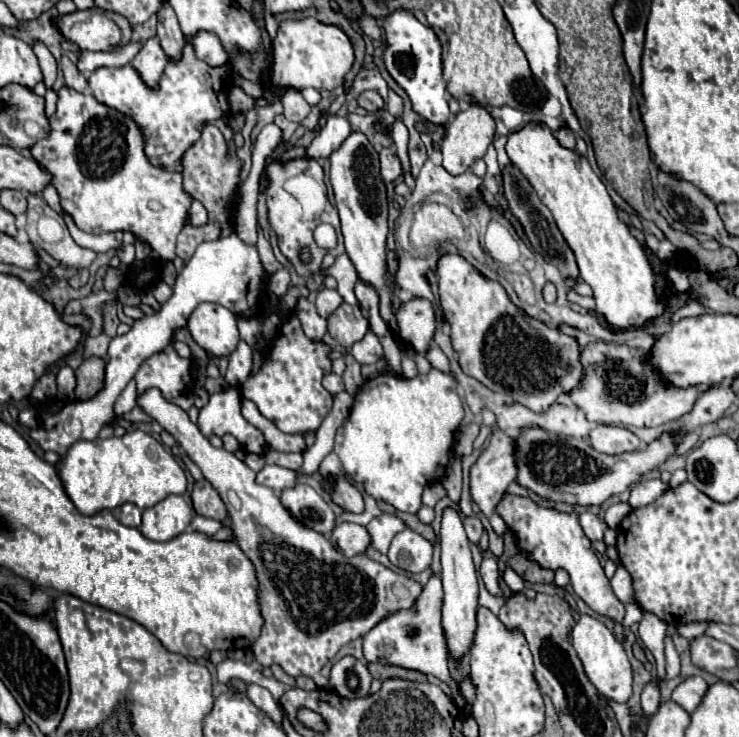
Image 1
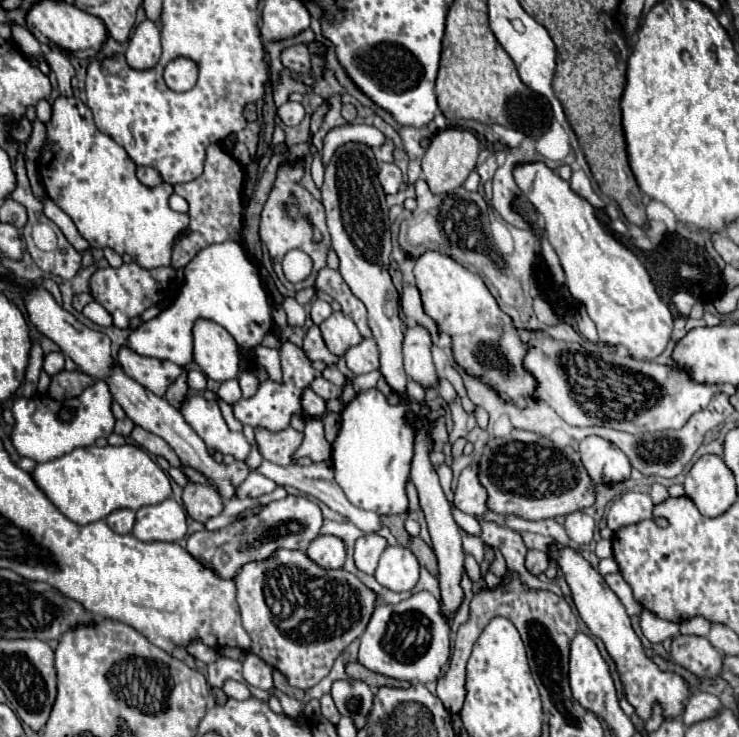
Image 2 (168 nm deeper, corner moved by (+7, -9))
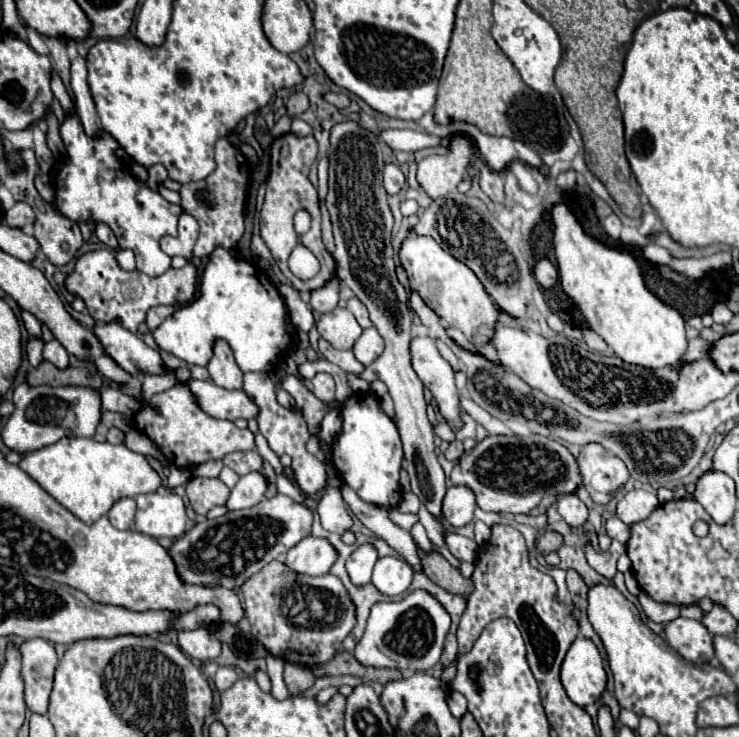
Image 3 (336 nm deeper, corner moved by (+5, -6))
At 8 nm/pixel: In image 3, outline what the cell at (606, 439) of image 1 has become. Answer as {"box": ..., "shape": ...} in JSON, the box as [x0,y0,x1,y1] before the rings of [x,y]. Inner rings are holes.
{"box":[577,444,629,504],"shape":[[[599,444],[583,446],[577,464],[587,492],[597,504],[611,502],[613,492],[629,480],[627,466]]]}

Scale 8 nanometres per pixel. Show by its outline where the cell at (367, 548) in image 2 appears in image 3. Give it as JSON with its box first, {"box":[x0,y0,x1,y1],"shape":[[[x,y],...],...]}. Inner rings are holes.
{"box":[345,544,377,586],"shape":[[[371,544],[359,546],[345,562],[347,574],[355,586],[365,586],[371,582],[371,572],[377,562],[377,550]]]}

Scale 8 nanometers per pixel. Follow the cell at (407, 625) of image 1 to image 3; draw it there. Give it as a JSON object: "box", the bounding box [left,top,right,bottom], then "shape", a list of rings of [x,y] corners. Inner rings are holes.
{"box":[355,590,451,672],"shape":[[[425,590],[411,592],[399,602],[379,602],[371,608],[367,628],[363,638],[355,644],[355,658],[363,666],[385,668],[393,660],[397,670],[407,672],[427,672],[431,670],[443,652],[443,640],[449,632],[451,618],[445,608]]]}

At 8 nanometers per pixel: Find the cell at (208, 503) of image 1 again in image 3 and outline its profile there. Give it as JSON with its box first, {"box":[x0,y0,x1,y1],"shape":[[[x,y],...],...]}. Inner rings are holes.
{"box":[187,478,229,516],"shape":[[[191,478],[187,484],[187,498],[199,516],[205,516],[213,506],[225,504],[229,492],[219,478]]]}

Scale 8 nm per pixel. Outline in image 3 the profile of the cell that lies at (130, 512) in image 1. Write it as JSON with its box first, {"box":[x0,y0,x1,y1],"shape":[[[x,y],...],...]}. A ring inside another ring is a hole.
{"box":[109,498,135,530],"shape":[[[133,498],[117,500],[113,504],[113,508],[109,510],[109,522],[119,530],[131,530],[133,516],[135,516],[135,500]]]}

